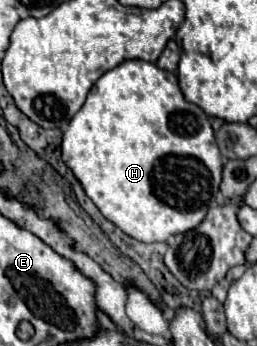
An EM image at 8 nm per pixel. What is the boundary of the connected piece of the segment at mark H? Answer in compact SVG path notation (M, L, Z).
M125 60L119 66L115 66L113 70L105 72L89 90L87 100L83 104L83 108L73 116L73 120L69 122L69 128L63 134L63 142L61 142L61 158L65 162L67 168L71 168L71 172L75 174L75 178L81 182L85 194L93 200L93 204L99 208L99 212L113 222L117 228L121 228L125 234L129 234L135 240L141 242L165 242L171 234L179 234L179 232L187 232L191 228L195 228L207 214L209 202L213 198L213 194L219 190L219 182L221 182L221 154L219 148L215 144L215 134L213 128L209 124L207 114L185 100L179 82L177 82L177 74L175 72L167 72L161 70L157 64L153 62L143 62L143 60Z

